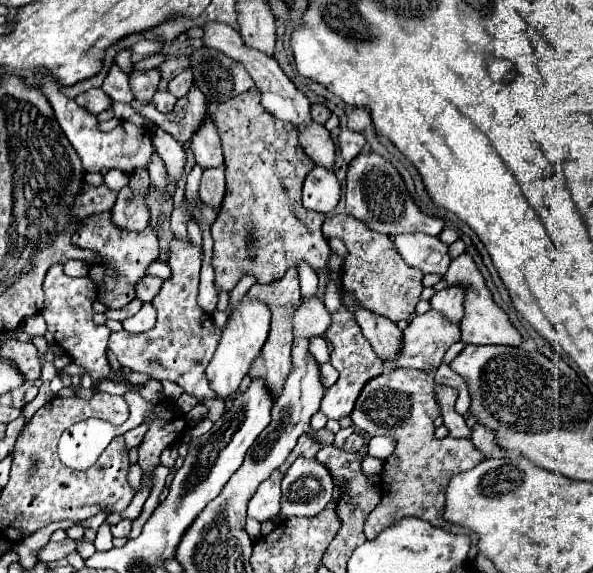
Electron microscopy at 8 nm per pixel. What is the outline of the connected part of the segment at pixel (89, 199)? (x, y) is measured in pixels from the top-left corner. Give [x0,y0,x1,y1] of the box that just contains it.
[76,187,116,219]

